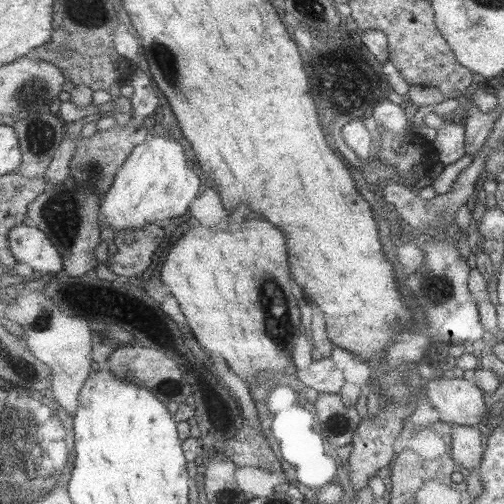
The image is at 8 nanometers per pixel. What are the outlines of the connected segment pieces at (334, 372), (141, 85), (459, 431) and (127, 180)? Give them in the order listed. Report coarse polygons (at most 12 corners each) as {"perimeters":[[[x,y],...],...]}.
{"perimeters":[[[331,355],[297,374],[318,393],[340,394],[344,372]],[[145,70],[131,78],[133,118],[153,115],[159,92]],[[477,426],[452,429],[452,457],[469,470],[482,466],[486,447]],[[151,135],[119,169],[103,229],[189,213],[201,180],[174,138]]]}

